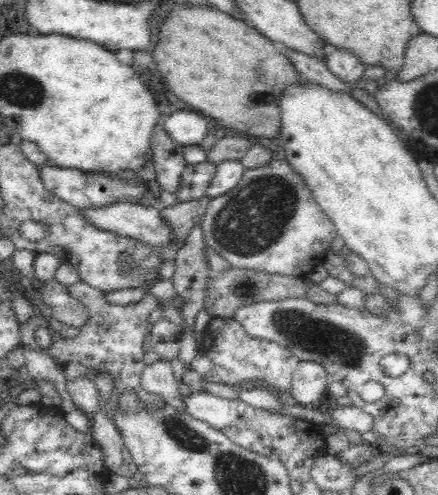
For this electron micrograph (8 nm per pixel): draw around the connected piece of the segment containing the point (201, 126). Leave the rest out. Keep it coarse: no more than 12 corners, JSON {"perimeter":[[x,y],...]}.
{"perimeter":[[186,109],[169,114],[163,126],[184,147],[200,145],[206,118]]}

